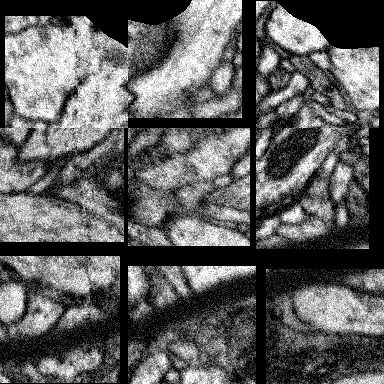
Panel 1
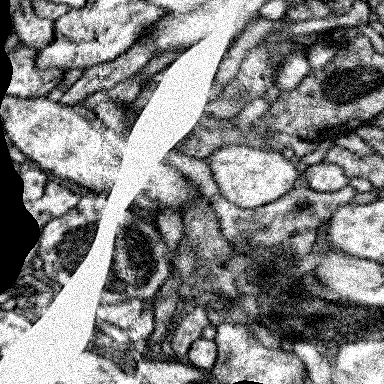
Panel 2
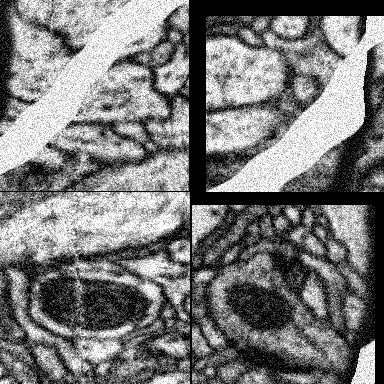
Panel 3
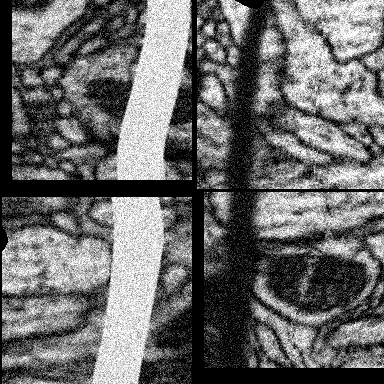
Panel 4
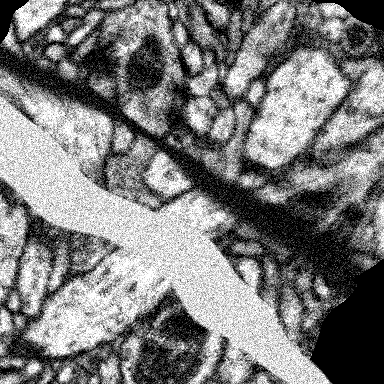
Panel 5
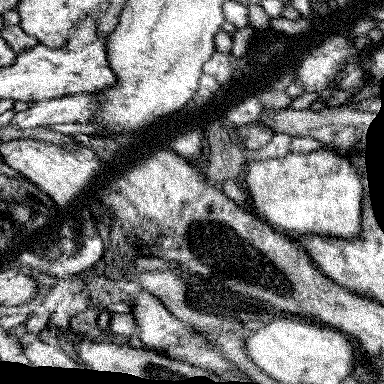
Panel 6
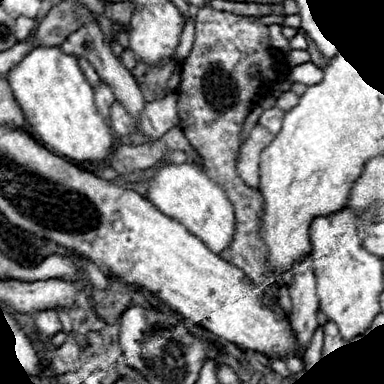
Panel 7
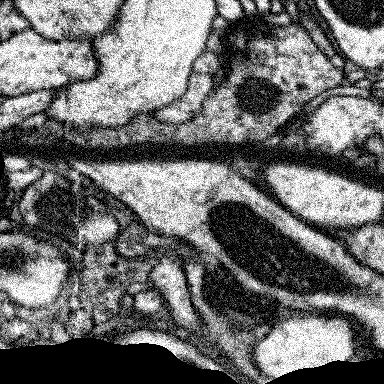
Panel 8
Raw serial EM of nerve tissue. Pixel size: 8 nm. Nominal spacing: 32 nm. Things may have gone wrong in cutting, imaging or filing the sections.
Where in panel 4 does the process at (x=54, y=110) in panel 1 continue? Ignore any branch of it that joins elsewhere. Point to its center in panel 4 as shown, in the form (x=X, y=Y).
(x=350, y=16)

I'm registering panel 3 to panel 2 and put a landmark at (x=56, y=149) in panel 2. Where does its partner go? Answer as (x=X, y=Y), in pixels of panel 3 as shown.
(x=150, y=214)

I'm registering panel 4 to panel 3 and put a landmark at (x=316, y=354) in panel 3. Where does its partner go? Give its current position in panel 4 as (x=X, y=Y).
(x=211, y=154)

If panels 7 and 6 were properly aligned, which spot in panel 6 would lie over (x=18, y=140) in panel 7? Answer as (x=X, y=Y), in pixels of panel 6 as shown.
(x=303, y=255)

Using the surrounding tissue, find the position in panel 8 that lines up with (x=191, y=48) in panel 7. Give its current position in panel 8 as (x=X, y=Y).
(x=309, y=102)

